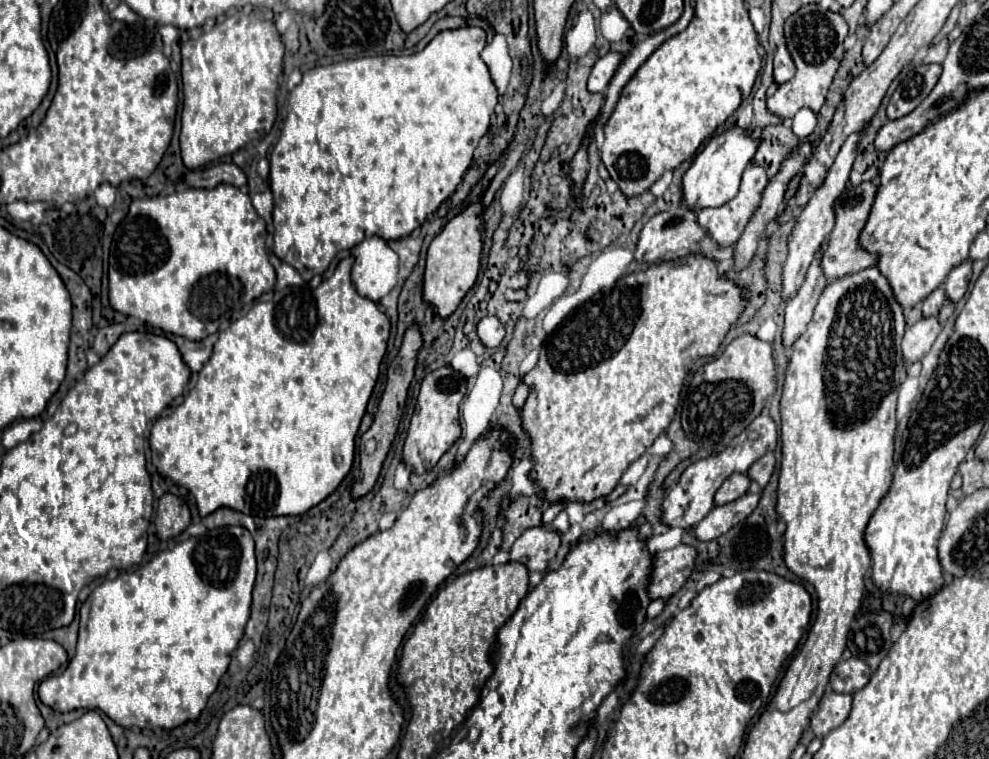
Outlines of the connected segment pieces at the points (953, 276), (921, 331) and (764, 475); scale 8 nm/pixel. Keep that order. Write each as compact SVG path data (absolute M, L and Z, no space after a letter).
M965 259L959 267L955 267L955 269L947 275L945 293L947 293L947 297L949 297L953 303L957 303L957 301L965 295L967 285L969 285L969 279L971 279L971 271L973 271L971 261Z
M923 317L905 331L903 337L903 357L907 363L919 361L933 345L935 337L941 331L939 317Z
M771 451L771 453L765 453L759 461L755 461L755 463L749 467L747 475L749 475L753 481L757 481L759 487L765 487L765 485L769 483L769 479L771 479L773 471L775 471L775 453Z

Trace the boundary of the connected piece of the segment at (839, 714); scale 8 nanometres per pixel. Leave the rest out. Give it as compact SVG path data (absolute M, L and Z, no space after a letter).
M829 691L821 697L817 711L811 717L811 731L817 737L827 735L831 729L839 727L851 713L853 695L849 693L835 693Z

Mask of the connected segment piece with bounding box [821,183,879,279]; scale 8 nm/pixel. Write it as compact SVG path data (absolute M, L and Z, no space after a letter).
M863 183L861 187L849 187L843 197L835 203L835 213L837 213L837 221L835 221L835 229L833 233L829 235L829 241L827 241L827 247L825 247L825 255L823 255L823 261L821 261L821 267L823 267L823 273L827 279L837 279L837 277L845 277L845 275L851 275L851 273L857 273L865 267L871 267L871 265L877 265L879 261L879 255L873 255L869 251L865 251L859 243L859 235L867 223L867 217L871 213L871 207L873 207L873 201L875 201L875 195L877 195L877 185L873 183Z

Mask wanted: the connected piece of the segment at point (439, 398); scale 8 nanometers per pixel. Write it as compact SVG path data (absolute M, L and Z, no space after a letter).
M451 365L439 367L437 371L431 371L429 375L425 375L419 397L417 397L415 413L411 417L411 425L407 431L405 447L403 447L403 461L411 465L413 471L417 473L431 471L441 459L441 455L461 435L459 403L463 401L465 391L467 391L467 379L461 373L457 373Z

